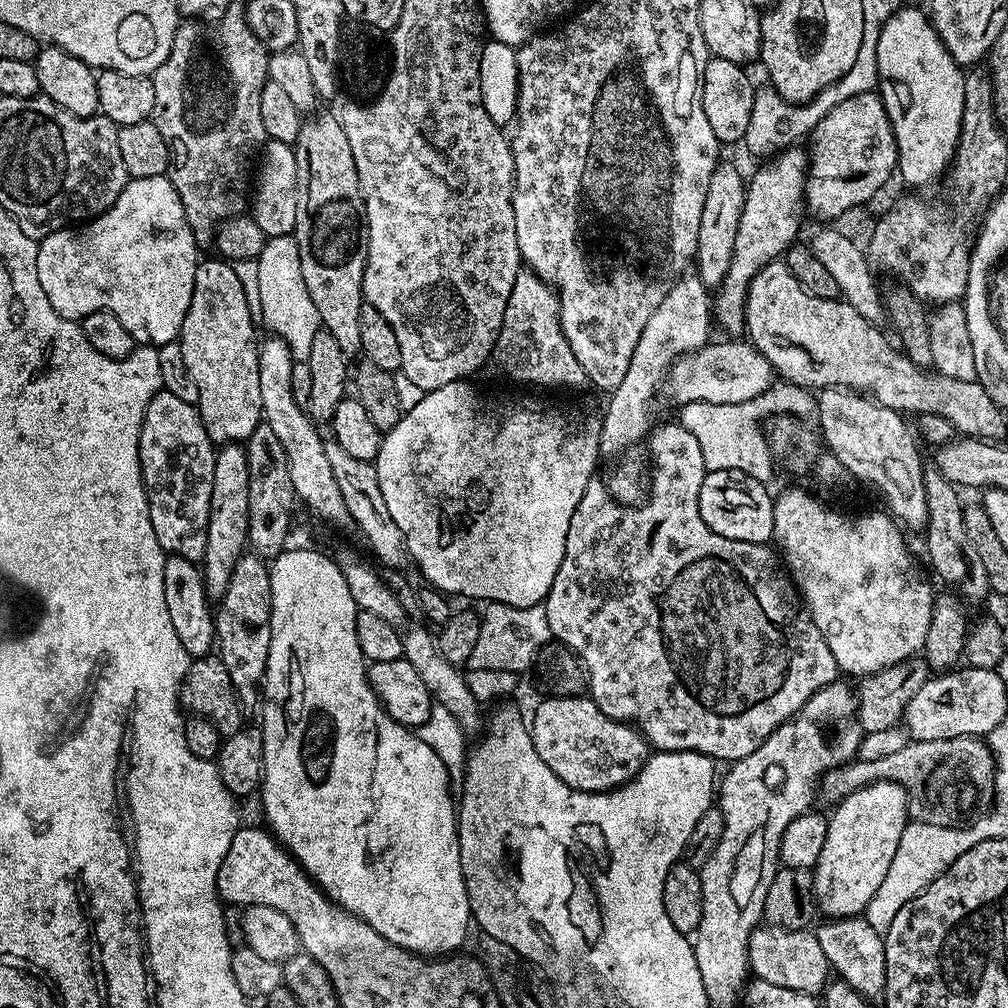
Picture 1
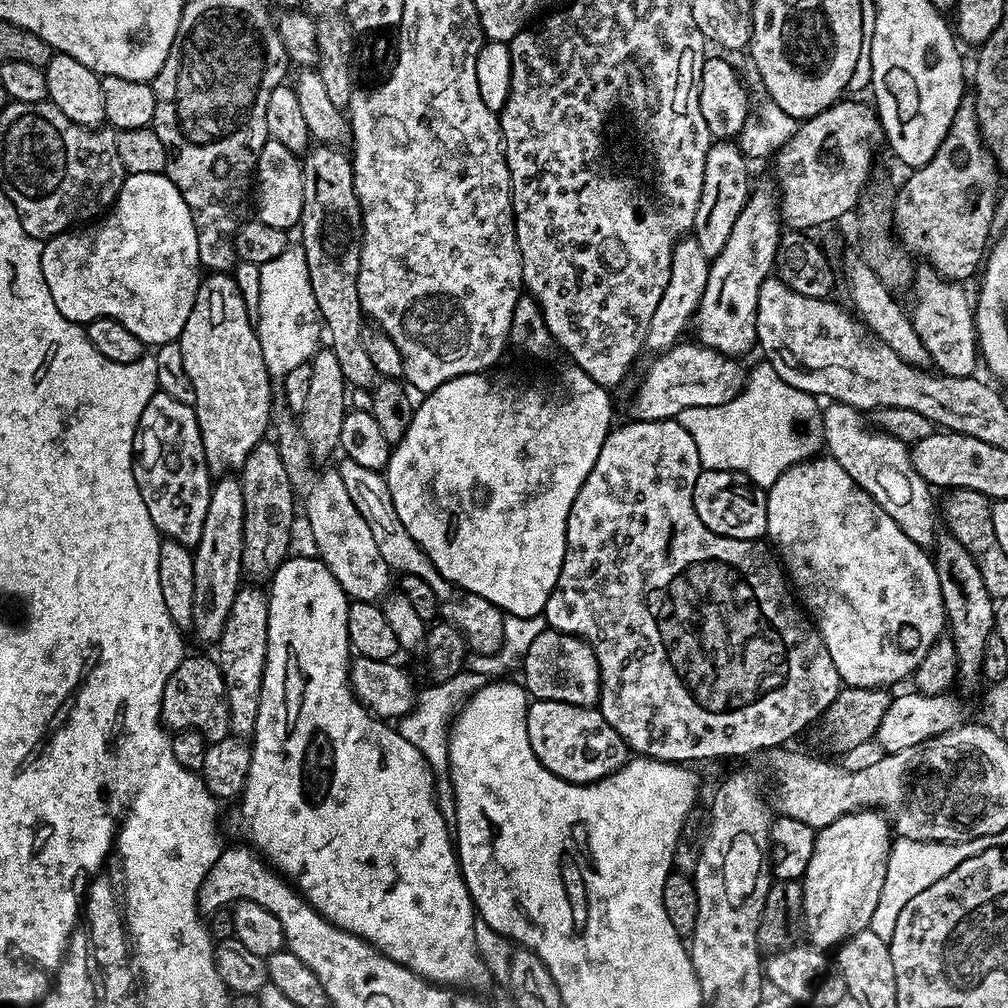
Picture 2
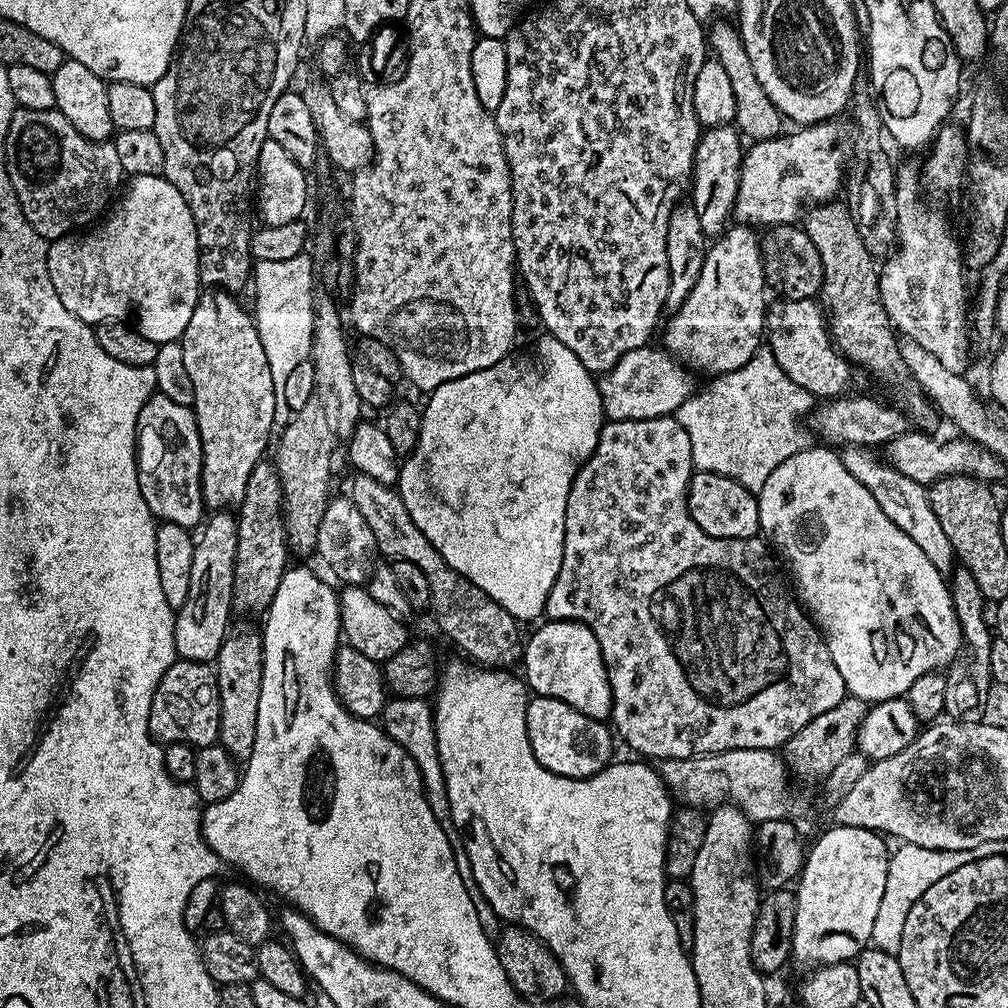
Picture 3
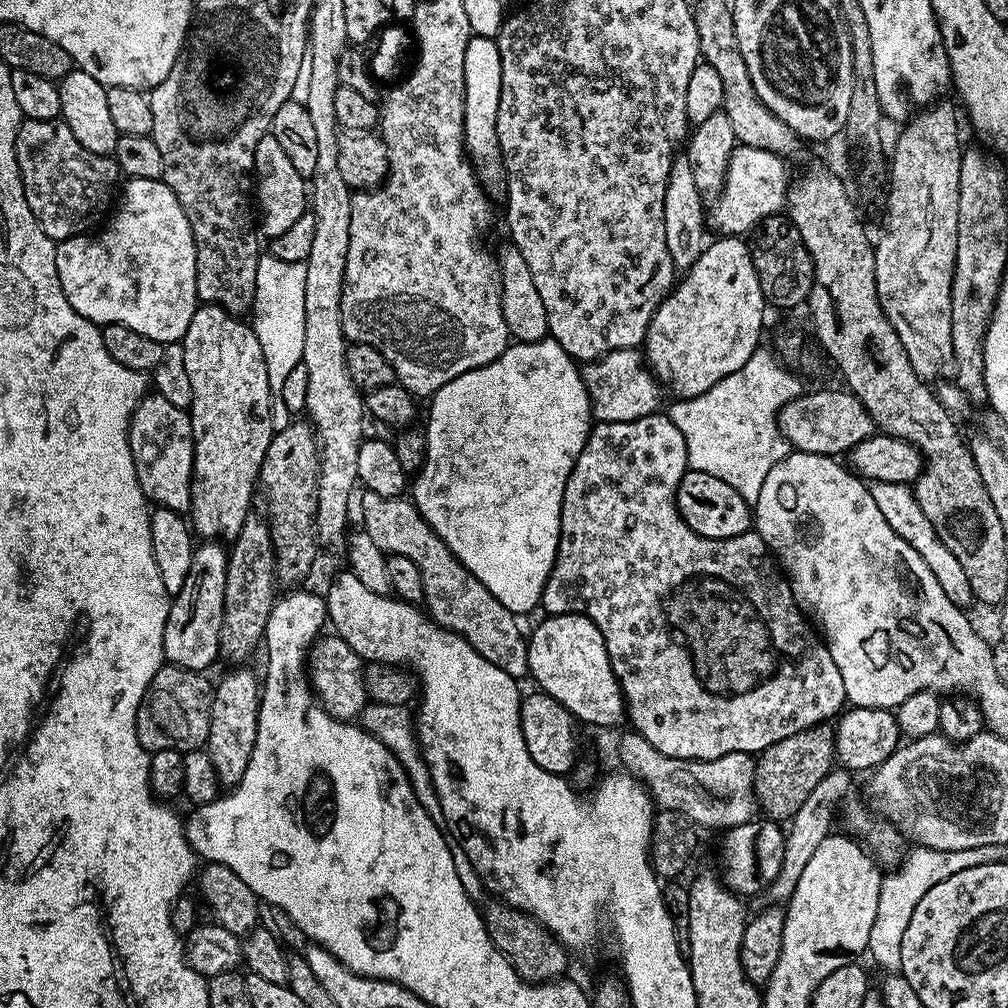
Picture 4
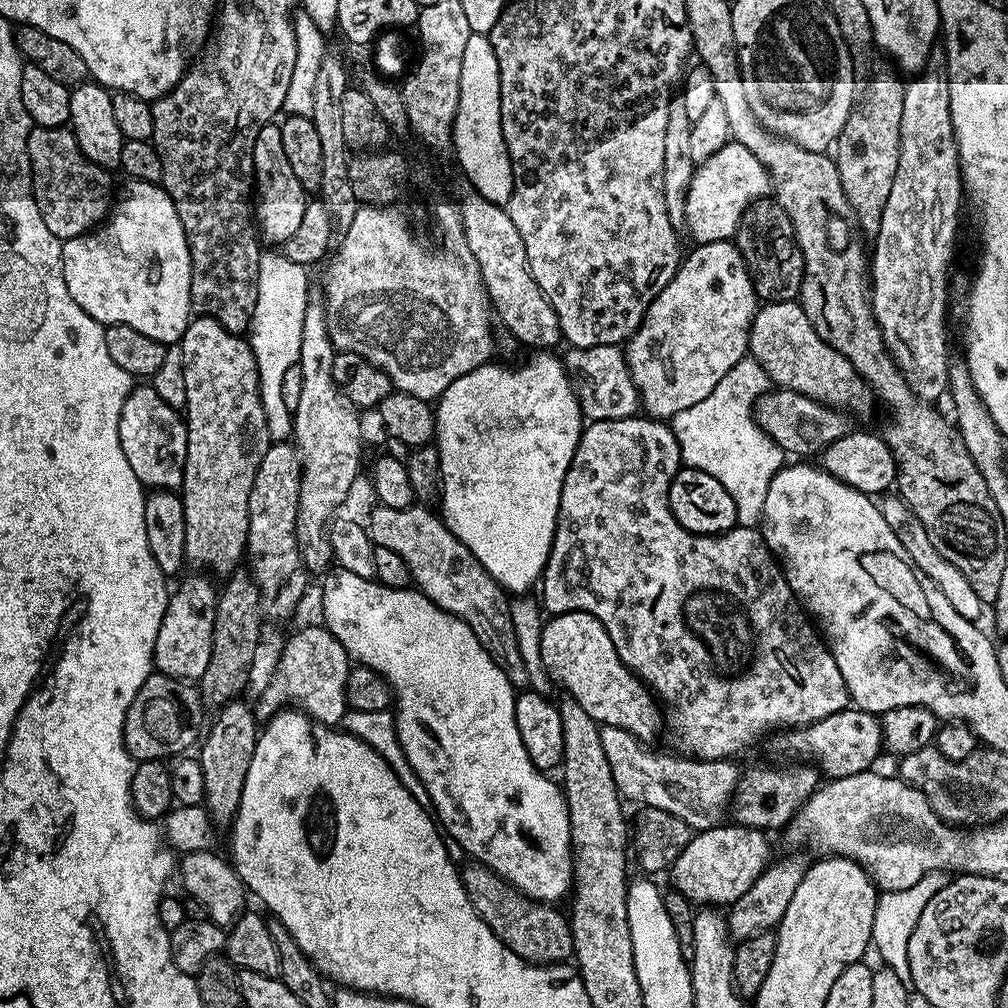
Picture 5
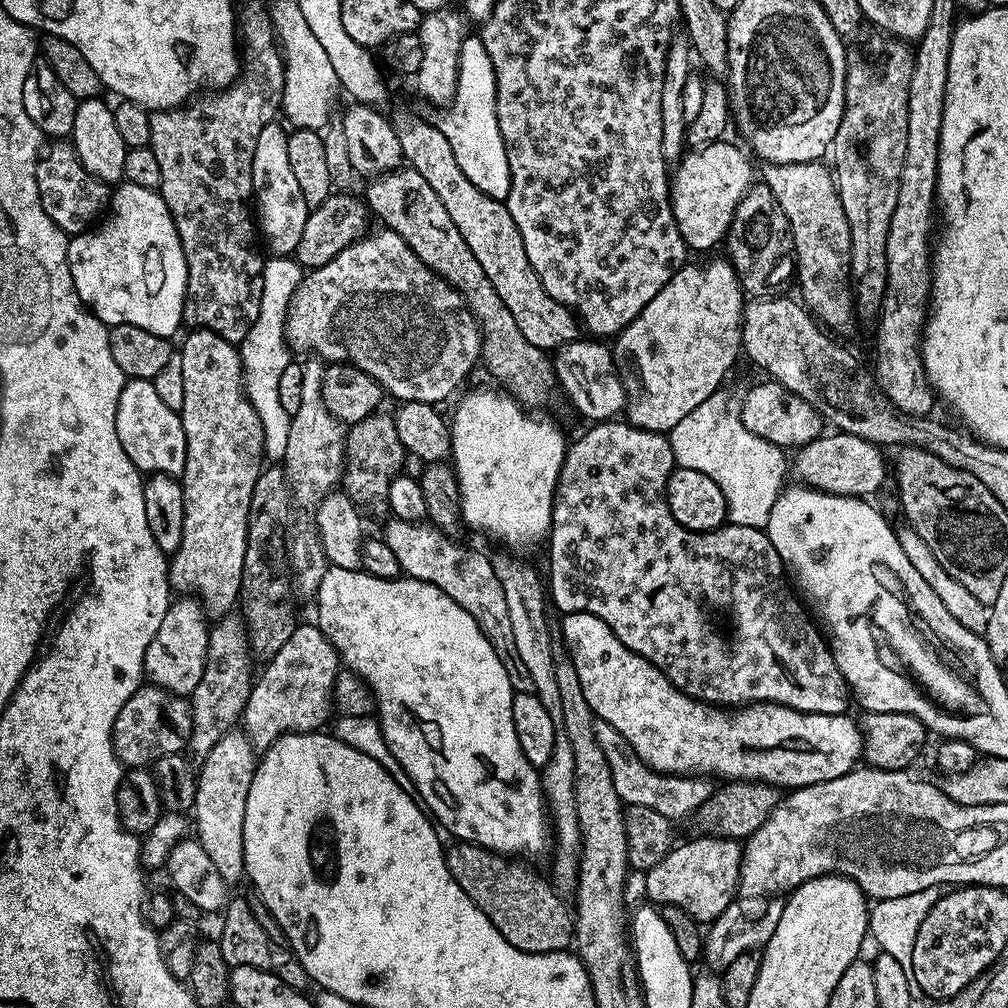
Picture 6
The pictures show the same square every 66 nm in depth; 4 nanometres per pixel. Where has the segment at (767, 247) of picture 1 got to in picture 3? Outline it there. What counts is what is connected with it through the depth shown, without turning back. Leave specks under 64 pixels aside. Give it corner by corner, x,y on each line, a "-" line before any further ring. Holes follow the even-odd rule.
732,226
725,231
709,247
706,258
702,262
702,274
698,274
698,282
694,282
694,290
680,303
679,308
671,313
672,317
663,325
663,347
671,352
681,364
689,369
711,374
723,374
738,370
738,366
746,366
750,362
750,354
761,347
765,335
764,317
766,315
766,285
762,270
762,254
760,253
760,236
751,227

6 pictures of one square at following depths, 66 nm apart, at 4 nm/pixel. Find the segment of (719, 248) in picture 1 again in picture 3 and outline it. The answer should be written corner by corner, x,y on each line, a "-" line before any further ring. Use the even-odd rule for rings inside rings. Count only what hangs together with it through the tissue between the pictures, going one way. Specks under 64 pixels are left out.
723,124
721,128
704,128
700,134
692,163
690,203
698,214
698,222
702,222
704,235
709,238
723,236
734,216
740,163
744,161
745,154
745,149
742,144
740,148
740,143
742,137
732,124

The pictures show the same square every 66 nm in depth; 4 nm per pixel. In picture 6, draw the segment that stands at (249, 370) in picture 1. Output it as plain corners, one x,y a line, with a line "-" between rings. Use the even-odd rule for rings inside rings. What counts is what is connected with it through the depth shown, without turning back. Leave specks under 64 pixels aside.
197,328
187,334
184,345
178,348
186,390
179,411
186,434
186,466
182,477
186,518
182,522
180,549
171,553
166,580
171,587
173,584
177,588
177,593
195,596
209,617
219,618
229,615
240,597
250,498
254,494
254,482
262,471
260,460
264,456
264,435
258,414
244,392
244,367
239,347
208,328

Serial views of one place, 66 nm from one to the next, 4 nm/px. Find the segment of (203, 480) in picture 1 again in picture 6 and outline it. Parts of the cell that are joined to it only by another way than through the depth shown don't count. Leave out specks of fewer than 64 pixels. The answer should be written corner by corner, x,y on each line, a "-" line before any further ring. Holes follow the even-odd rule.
125,379
122,394
116,397
116,433
118,442
122,442
122,450
126,450
126,458
134,462
141,474
161,472
167,476
183,477
186,466
186,434
179,412
170,410
170,406
162,402
151,380

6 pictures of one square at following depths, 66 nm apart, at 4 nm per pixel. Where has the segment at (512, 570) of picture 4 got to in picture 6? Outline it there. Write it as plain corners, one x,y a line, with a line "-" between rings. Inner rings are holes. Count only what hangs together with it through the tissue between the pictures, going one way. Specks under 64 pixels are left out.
476,388
473,392
468,392
460,400
460,405
456,408
456,413
450,416
450,431
452,433
452,451
450,453
450,467
456,473
456,482
460,491
460,519
465,525
468,524
476,532
485,532
492,540
498,540
505,544
505,549
513,553
520,554
523,548
532,548
536,543
543,541
549,535
552,527
552,503
556,497
556,483
560,477
560,471
564,465
564,454
566,451
566,439
564,432
556,424
551,424
544,416
540,414
529,414
522,407
515,396
504,390
492,388

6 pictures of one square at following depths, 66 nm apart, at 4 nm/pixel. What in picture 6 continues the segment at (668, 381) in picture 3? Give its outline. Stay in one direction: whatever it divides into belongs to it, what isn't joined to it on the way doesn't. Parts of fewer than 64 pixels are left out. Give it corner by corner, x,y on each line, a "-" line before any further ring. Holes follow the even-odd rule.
577,338
562,344
554,352
554,371
557,385
568,395
568,400
588,419
603,422
625,411
624,387
616,372
611,347
596,338

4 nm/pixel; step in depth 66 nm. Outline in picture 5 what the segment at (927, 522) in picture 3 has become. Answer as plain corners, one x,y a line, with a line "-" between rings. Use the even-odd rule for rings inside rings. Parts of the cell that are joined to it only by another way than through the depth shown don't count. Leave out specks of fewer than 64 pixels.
896,494
885,495
879,501
879,505
882,518
886,518
886,526
890,526
890,530
894,530
894,538
898,538
898,542
902,542
902,546
906,550
906,554
910,554
914,566
918,566
918,570
922,570
922,574
926,574
926,578
930,578
930,582
934,582
934,586
938,586
938,590
942,590
946,602
950,606
954,606
954,610
962,618
973,622
979,621
981,619
980,611
985,611
986,608
984,601
978,598
978,594
974,594
969,580
962,575
962,570
958,570
958,566
946,562
946,558
942,558
942,554
938,554
938,550
934,550
934,542
930,542
930,534
926,534
922,522
918,522
914,510
910,510
910,506
906,506
906,502

